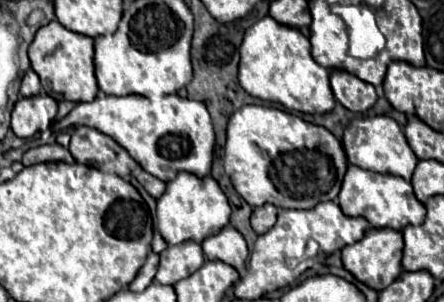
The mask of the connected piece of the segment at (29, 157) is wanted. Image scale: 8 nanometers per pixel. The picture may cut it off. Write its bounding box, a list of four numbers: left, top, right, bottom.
[22,143,74,167]

